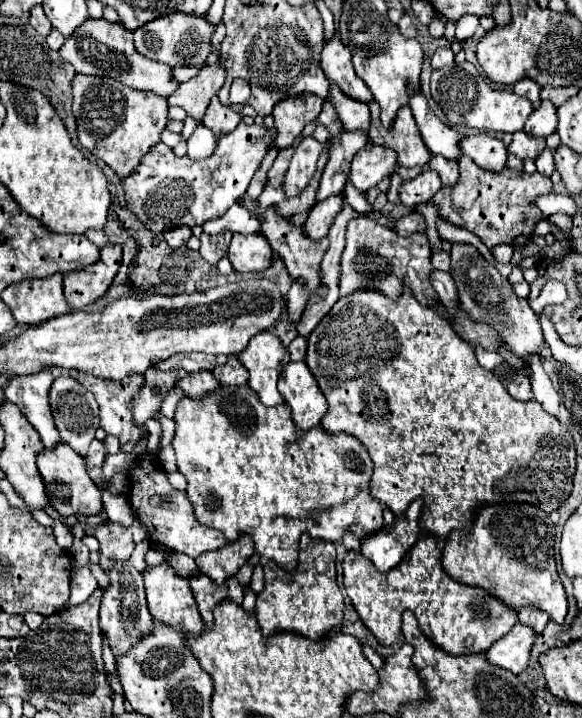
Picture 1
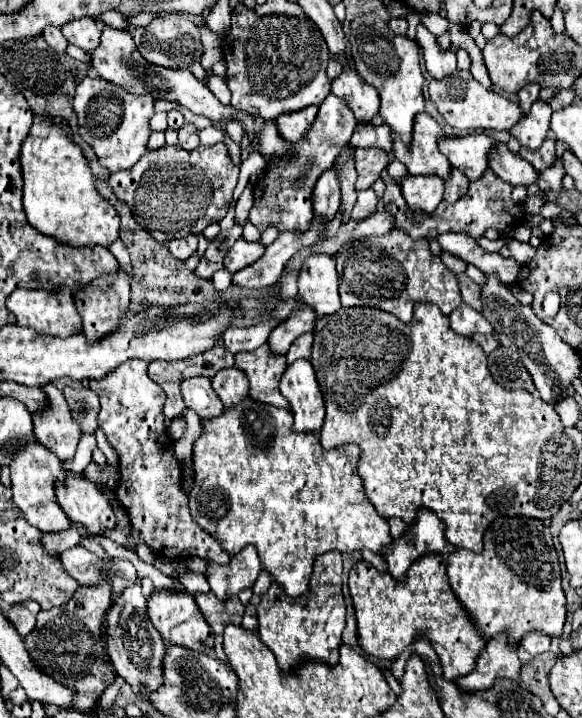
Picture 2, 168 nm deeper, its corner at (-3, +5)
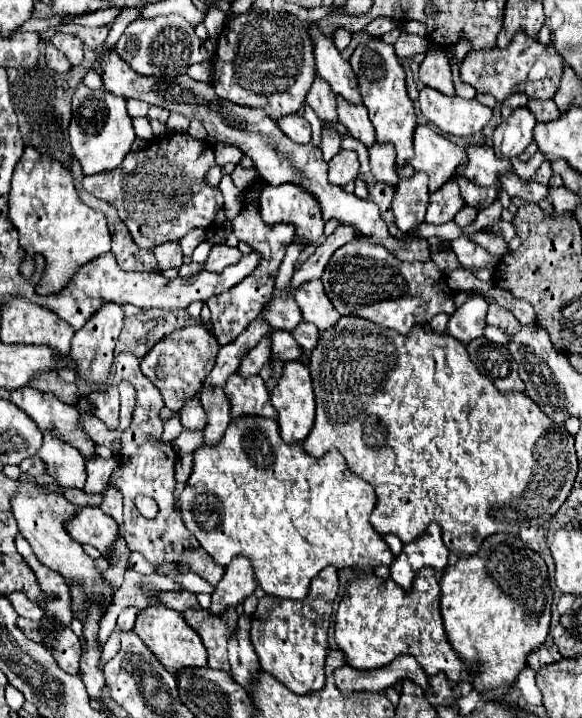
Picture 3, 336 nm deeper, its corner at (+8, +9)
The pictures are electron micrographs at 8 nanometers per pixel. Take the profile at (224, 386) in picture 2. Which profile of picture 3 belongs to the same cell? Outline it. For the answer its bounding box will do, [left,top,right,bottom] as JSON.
[199,389,231,445]

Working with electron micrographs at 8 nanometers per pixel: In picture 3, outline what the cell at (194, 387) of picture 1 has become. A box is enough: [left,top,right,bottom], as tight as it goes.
[179,399,205,431]

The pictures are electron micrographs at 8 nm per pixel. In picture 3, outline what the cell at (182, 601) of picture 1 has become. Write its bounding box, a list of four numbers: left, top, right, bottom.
[135,605,207,675]

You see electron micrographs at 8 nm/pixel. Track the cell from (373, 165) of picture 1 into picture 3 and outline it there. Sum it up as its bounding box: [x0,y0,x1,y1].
[329,151,359,185]

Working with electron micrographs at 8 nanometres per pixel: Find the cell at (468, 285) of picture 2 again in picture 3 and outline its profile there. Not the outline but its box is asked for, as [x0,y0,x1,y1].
[447,297,487,343]

